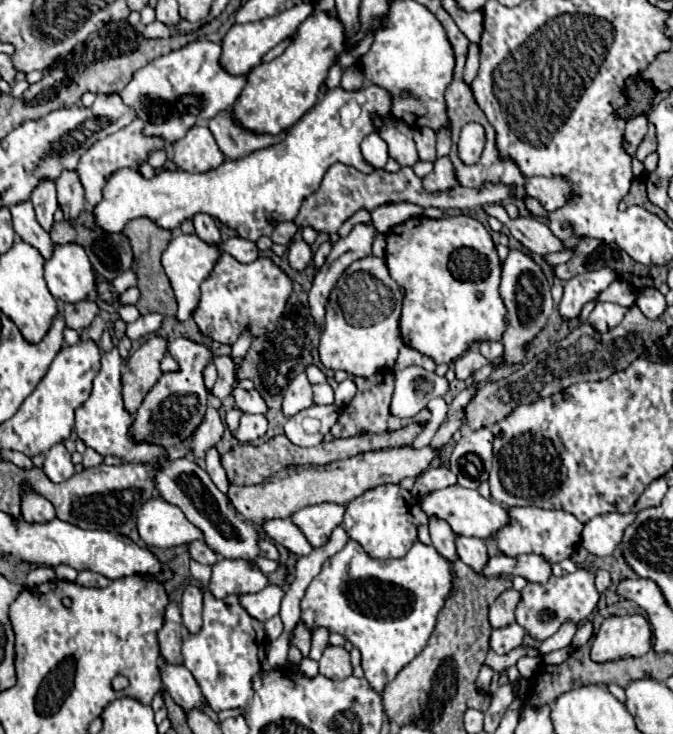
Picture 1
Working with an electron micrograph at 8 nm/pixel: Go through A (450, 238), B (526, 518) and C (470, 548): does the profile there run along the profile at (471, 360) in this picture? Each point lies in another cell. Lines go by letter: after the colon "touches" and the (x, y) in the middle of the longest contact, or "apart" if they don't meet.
A: touches (464, 353)
B: apart
C: apart

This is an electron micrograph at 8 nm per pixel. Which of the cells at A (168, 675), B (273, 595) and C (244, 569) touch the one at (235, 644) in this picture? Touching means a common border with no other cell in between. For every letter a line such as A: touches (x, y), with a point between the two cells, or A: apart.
A: touches (195, 681)
B: touches (246, 611)
C: touches (219, 597)

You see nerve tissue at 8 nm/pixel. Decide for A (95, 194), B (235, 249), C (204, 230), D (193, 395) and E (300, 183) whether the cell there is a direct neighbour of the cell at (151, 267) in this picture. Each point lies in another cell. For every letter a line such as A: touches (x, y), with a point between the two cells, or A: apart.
A: apart
B: apart
C: apart
D: apart
E: touches (149, 219)

